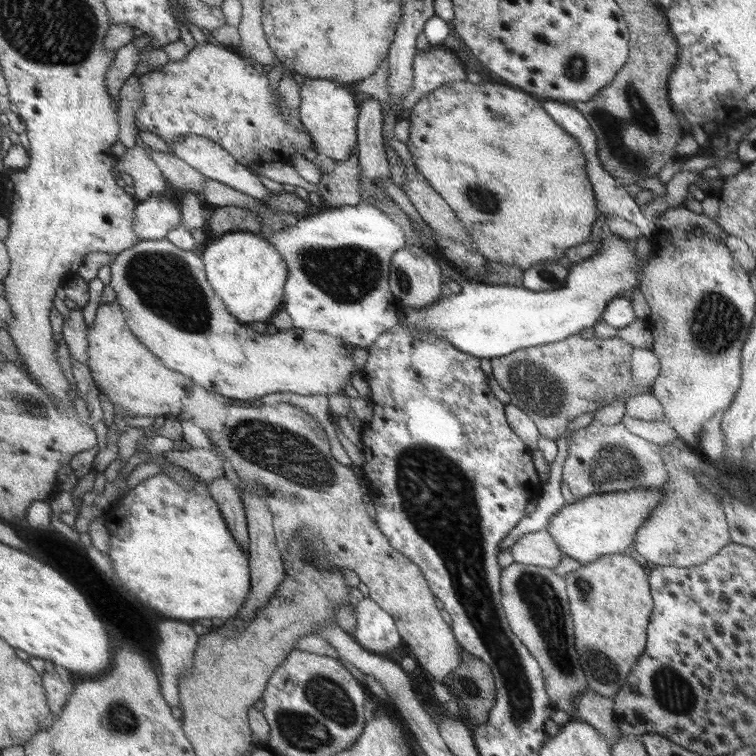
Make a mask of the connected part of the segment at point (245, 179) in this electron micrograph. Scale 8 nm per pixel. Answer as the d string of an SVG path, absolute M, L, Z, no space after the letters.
M189 135L178 142L169 146L169 152L174 153L176 157L189 164L200 174L204 174L208 179L217 180L222 184L230 186L238 192L248 194L256 200L268 200L272 193L266 189L266 186L260 181L257 173L253 173L247 165L240 164L222 145L216 144L215 141L208 137Z

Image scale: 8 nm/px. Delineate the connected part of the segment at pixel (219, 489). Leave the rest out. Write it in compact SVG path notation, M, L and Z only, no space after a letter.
M220 477L206 484L210 494L219 504L225 520L239 544L248 551L250 548L249 530L245 506L236 492L234 485L226 478Z

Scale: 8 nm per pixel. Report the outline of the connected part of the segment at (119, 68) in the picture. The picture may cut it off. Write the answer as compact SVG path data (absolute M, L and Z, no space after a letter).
M133 42L116 51L115 62L112 63L111 70L108 70L107 74L107 82L116 105L120 102L120 88L124 86L126 78L134 75L138 62L140 62L140 51Z

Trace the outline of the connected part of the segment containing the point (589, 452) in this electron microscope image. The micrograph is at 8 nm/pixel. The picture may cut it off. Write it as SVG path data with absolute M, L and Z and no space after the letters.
M592 421L588 426L574 431L568 440L563 480L576 499L602 492L626 492L640 488L657 490L665 486L669 478L660 455L660 445L644 440L622 422L605 425Z

